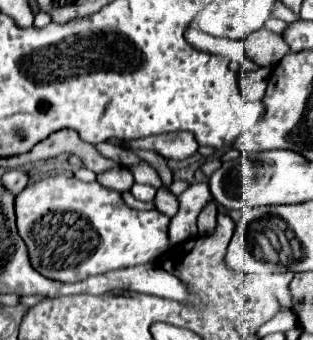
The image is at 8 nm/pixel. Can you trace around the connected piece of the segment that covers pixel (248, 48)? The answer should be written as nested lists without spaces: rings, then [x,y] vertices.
[[[259,30],[244,40],[246,56],[263,68],[271,68],[289,54],[289,46],[281,34]]]

